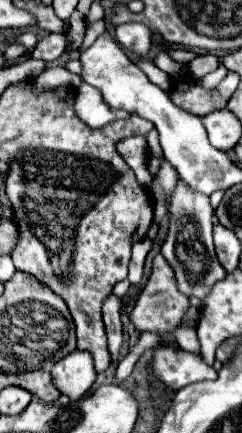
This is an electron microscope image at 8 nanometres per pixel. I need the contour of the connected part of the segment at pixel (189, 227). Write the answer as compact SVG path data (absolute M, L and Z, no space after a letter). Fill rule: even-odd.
M178 182L170 198L170 230L162 244L162 256L168 260L176 274L178 290L186 296L196 296L204 300L216 282L226 278L226 270L216 258L212 244L212 216L214 208L208 196L190 192L182 182Z

